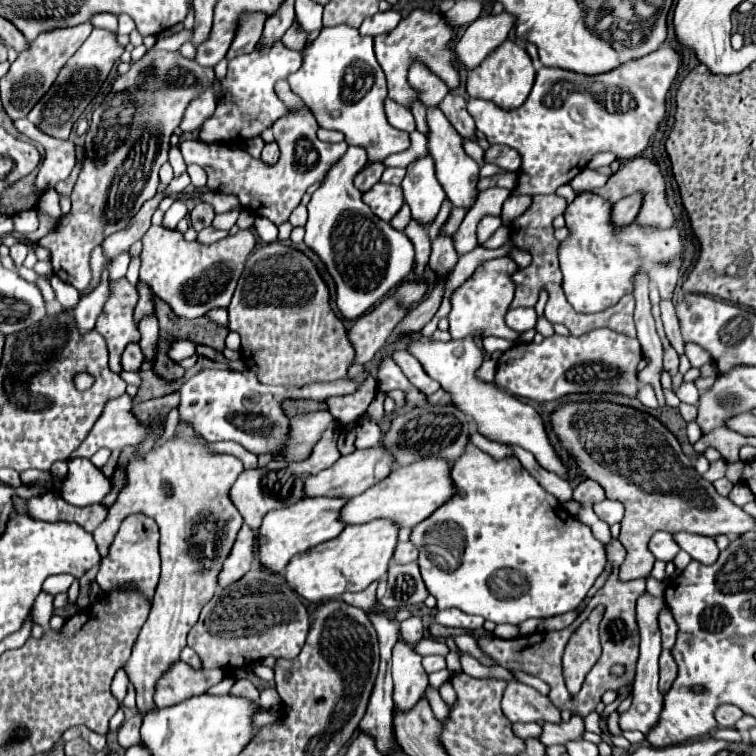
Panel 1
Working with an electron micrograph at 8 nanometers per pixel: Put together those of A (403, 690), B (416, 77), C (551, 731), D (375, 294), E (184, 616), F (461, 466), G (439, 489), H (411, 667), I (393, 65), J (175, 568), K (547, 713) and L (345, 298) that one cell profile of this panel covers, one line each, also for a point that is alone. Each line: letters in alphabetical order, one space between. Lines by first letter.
A H
B
C
D L
E J
F
G
I
K

